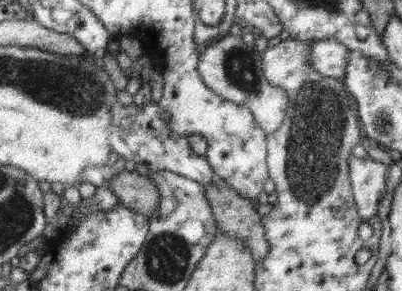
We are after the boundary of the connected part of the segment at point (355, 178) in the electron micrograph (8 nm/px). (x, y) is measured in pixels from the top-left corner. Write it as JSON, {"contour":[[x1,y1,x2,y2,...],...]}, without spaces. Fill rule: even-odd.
{"contour":[[370,158,348,159,348,178,357,214,367,221,376,217,378,202,386,190,386,167]]}

